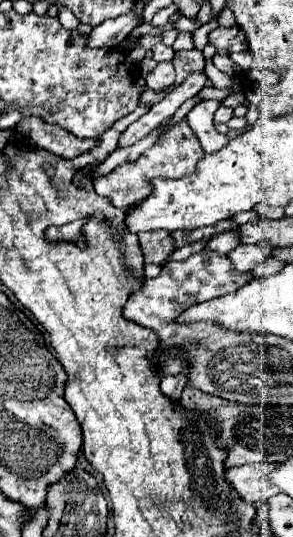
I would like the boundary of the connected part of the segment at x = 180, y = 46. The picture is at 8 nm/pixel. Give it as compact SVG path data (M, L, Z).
M181 32L172 46L174 52L179 50L190 50L194 48L192 33Z

